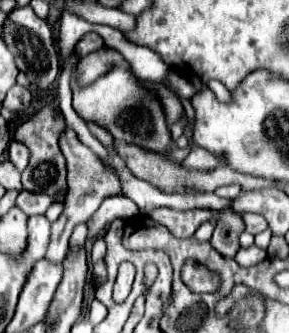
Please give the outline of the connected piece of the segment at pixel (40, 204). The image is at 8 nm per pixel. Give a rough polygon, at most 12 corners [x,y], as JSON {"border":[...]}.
{"border":[[22,191],[16,207],[28,217],[44,214],[52,203],[64,201],[64,191],[48,197]]}

